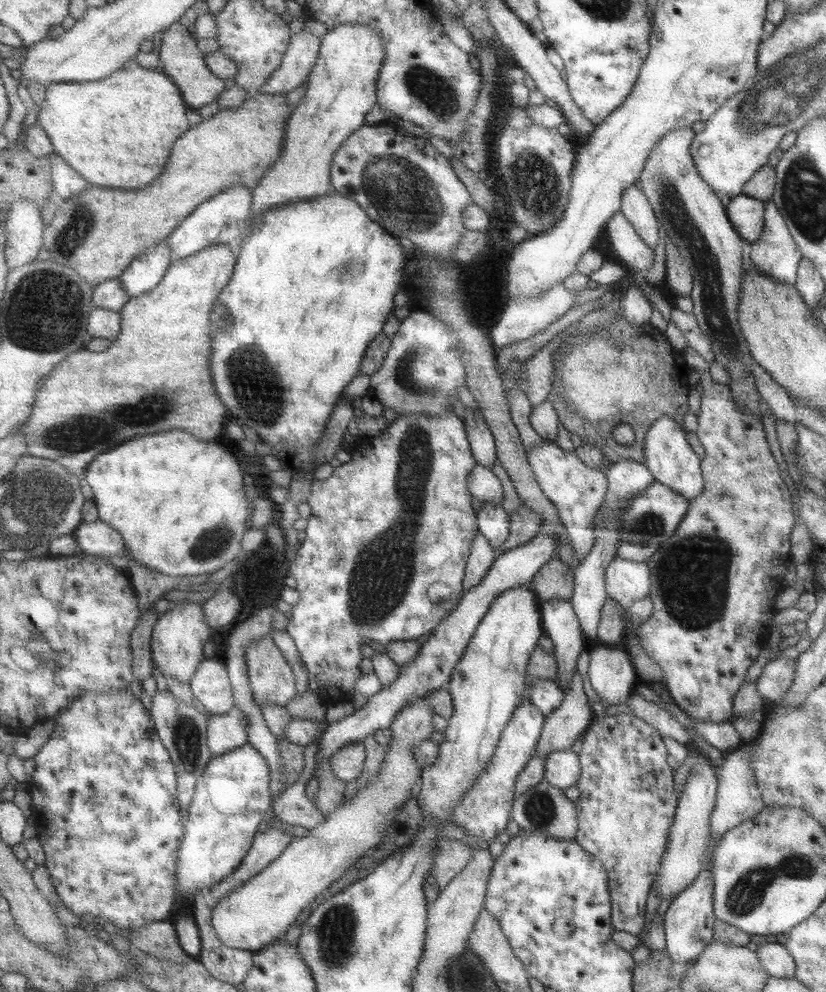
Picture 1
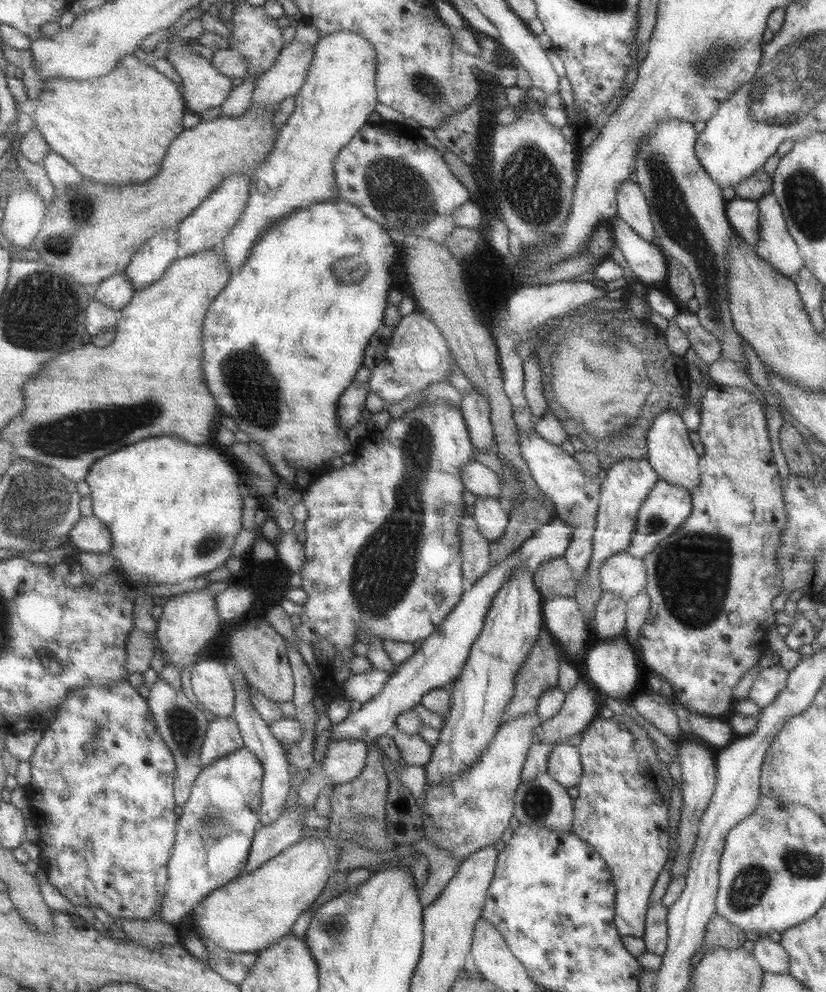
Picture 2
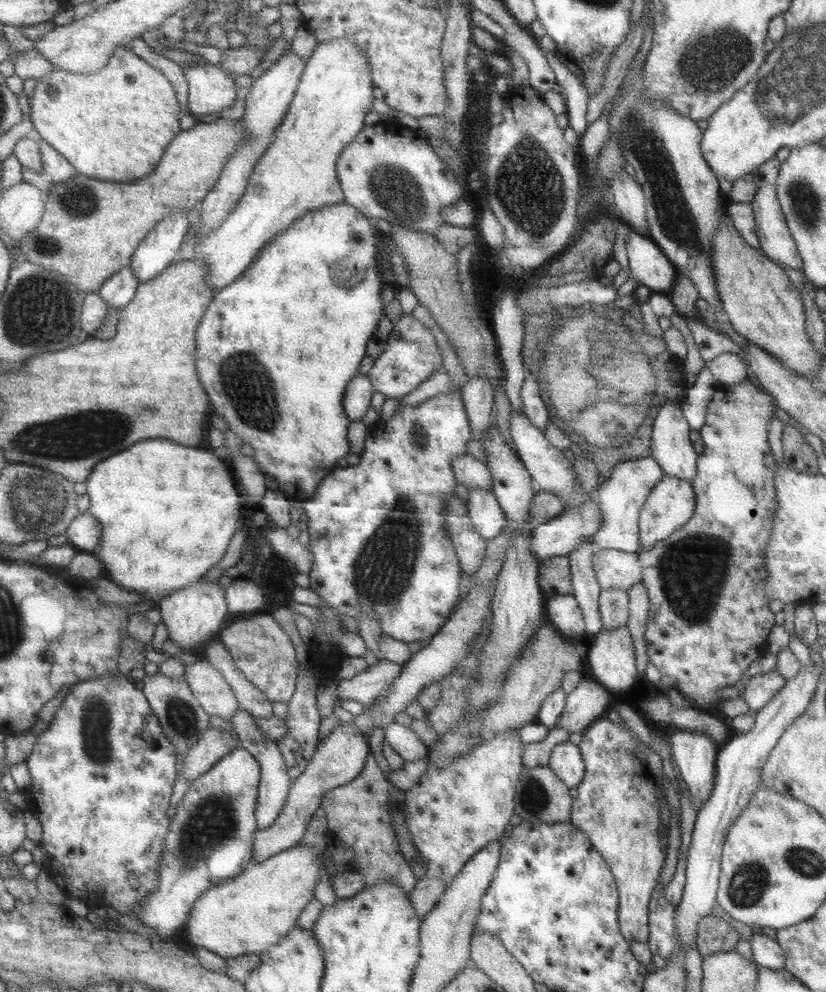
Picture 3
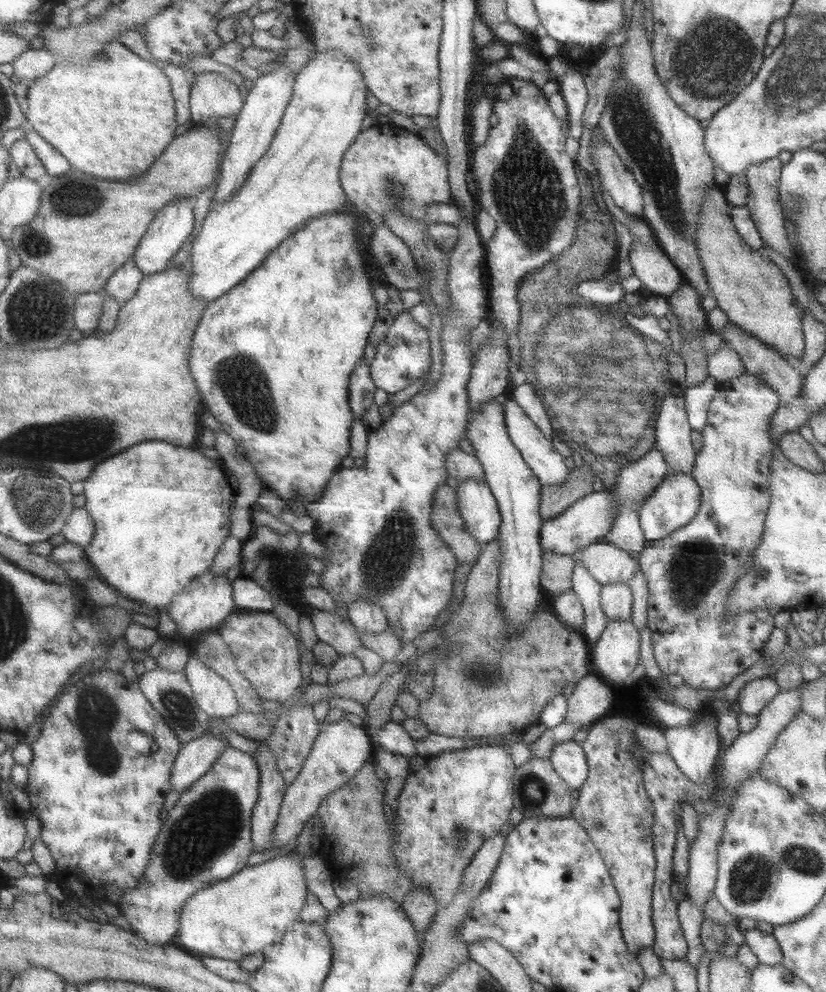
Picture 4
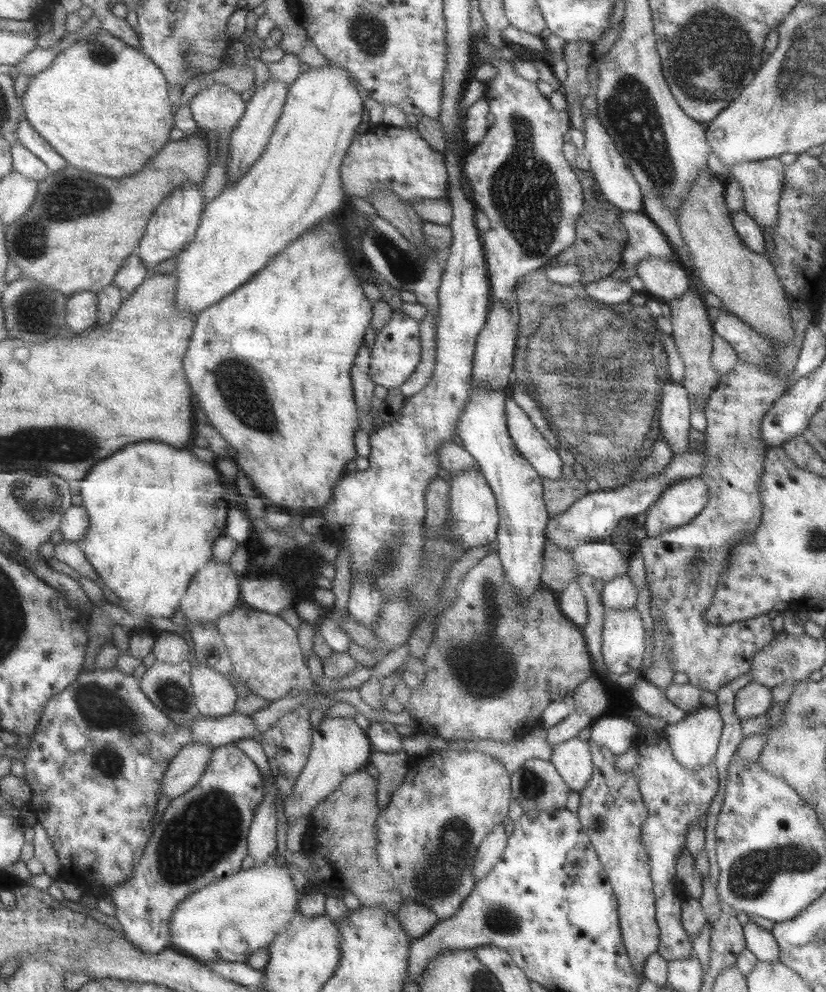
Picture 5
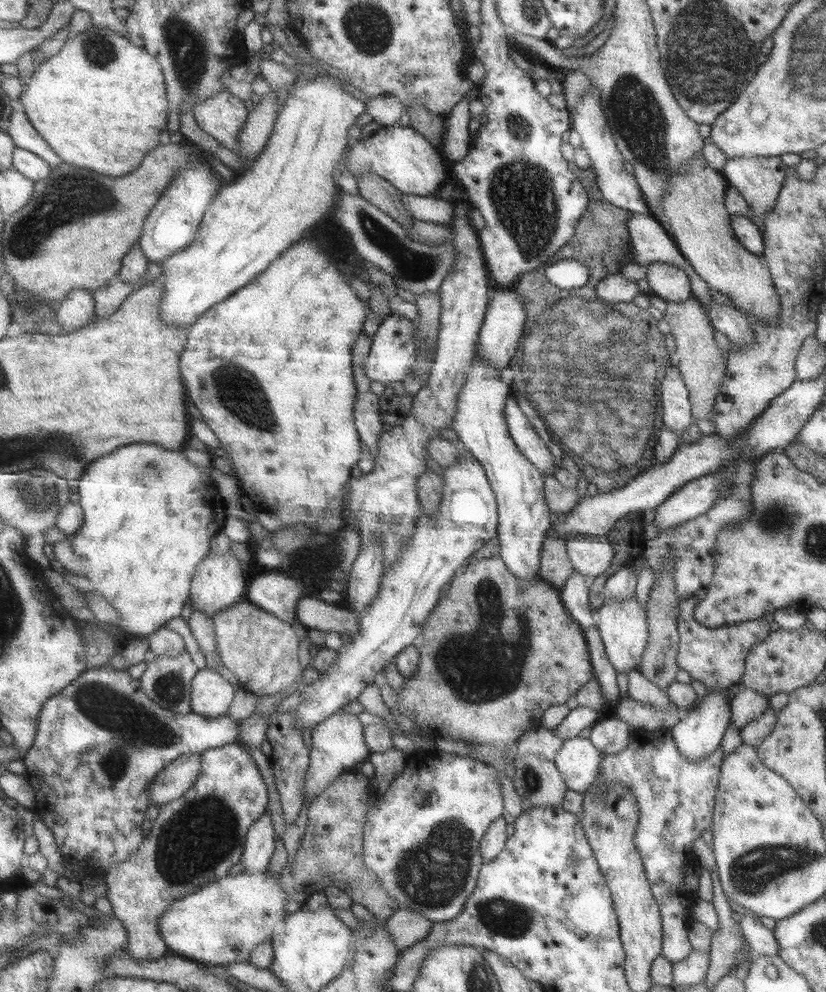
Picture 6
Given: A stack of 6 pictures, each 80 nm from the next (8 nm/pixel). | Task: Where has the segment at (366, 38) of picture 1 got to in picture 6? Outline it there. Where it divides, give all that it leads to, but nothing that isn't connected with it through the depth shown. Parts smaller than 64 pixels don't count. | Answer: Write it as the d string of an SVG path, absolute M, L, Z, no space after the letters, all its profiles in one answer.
M320 73L314 80L310 80L307 83L298 83L298 88L292 92L288 104L284 106L284 110L281 110L281 116L278 119L277 126L270 140L269 145L266 147L264 153L257 158L254 168L243 174L239 174L235 180L225 184L224 188L220 191L220 196L214 200L214 204L206 213L204 224L200 229L199 236L196 241L190 245L186 250L179 251L174 256L167 258L162 262L166 267L165 283L167 284L167 293L163 298L162 316L163 319L173 325L182 325L183 327L190 328L193 324L198 322L201 316L213 309L214 306L220 305L225 300L233 297L239 290L244 289L252 281L257 280L261 274L264 274L287 250L290 250L296 242L302 240L302 232L310 226L314 226L316 222L320 222L336 204L336 198L338 198L338 184L334 180L334 170L336 170L336 164L340 162L342 158L342 152L346 150L348 146L348 130L350 126L354 126L354 122L358 120L358 116L367 110L367 104L364 104L362 100L354 98L350 92L342 90L336 79L341 77L333 76L334 79L327 73Z

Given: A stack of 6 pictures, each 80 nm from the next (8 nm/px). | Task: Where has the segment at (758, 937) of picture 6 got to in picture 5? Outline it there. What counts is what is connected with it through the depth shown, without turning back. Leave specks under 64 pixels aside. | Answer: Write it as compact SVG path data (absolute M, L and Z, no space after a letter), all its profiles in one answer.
M749 920L743 928L746 948L753 952L758 961L774 962L779 960L780 949L772 931L758 926Z

